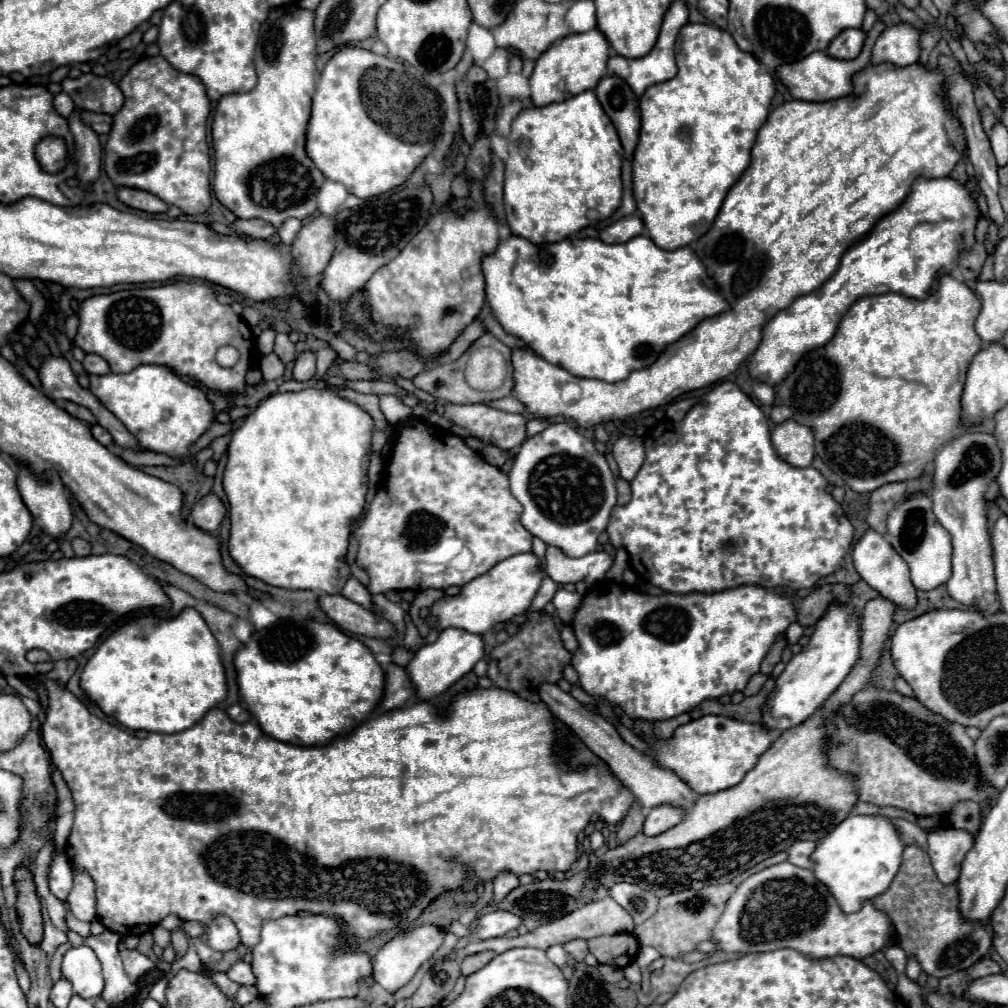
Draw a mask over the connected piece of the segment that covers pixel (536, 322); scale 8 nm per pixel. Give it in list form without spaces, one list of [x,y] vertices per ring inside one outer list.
[[[510,234],[506,240],[498,242],[498,246],[492,254],[484,256],[482,272],[486,278],[486,300],[492,308],[492,314],[504,328],[504,332],[520,338],[534,350],[534,354],[538,354],[540,358],[548,360],[554,366],[560,366],[560,368],[572,372],[578,378],[596,378],[596,380],[604,380],[604,382],[624,380],[632,370],[640,370],[640,368],[646,368],[648,364],[652,364],[668,344],[676,342],[680,336],[690,332],[700,320],[728,310],[728,302],[724,300],[724,296],[720,296],[714,280],[706,274],[704,264],[700,264],[700,260],[692,248],[684,246],[684,248],[678,248],[672,252],[664,252],[648,236],[636,236],[624,244],[604,244],[598,238],[582,238],[582,240],[580,238],[572,238],[572,240],[566,238],[566,240],[560,240],[554,244],[532,244],[526,238]]]

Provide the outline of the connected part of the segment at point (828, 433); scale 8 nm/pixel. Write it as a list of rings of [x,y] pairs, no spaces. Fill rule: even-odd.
[[[950,274],[940,278],[938,290],[924,300],[896,292],[864,296],[844,314],[834,338],[812,352],[776,386],[782,404],[794,408],[794,420],[806,424],[816,438],[816,454],[844,478],[854,492],[872,492],[884,484],[920,478],[936,452],[962,432],[960,398],[966,370],[982,340],[974,330],[980,298]]]

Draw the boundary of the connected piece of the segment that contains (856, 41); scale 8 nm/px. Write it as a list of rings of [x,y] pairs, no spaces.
[[[850,28],[840,32],[840,36],[836,36],[832,40],[832,44],[828,46],[828,54],[834,58],[842,58],[842,60],[852,60],[862,52],[866,40],[866,32],[862,28]]]

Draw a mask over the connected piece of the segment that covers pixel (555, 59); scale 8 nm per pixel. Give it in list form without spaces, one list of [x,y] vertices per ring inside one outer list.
[[[598,28],[582,32],[582,34],[570,34],[558,42],[554,42],[536,60],[534,72],[530,76],[530,98],[532,98],[532,102],[536,106],[546,106],[552,102],[572,98],[584,90],[594,90],[596,84],[600,82],[600,76],[604,76],[608,72],[606,70],[608,48],[610,48],[608,40]]]

